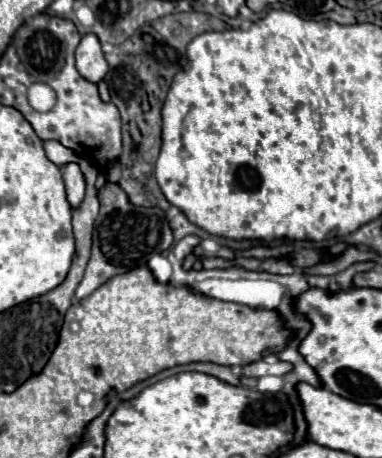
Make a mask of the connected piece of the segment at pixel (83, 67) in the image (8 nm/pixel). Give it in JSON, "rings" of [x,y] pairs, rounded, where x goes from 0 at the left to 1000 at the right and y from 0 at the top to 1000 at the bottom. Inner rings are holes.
{"rings":[[[251,74],[215,79],[199,105],[199,153],[236,179],[262,179],[277,166],[283,140],[272,131],[272,114]]]}

